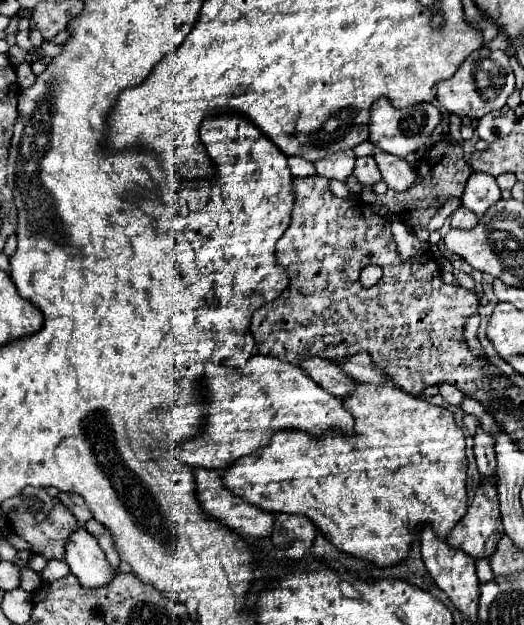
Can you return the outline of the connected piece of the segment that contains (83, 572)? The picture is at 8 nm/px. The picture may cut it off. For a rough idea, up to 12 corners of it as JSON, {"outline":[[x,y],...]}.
{"outline":[[82,525],[68,537],[64,561],[84,587],[114,573],[96,537]]}

